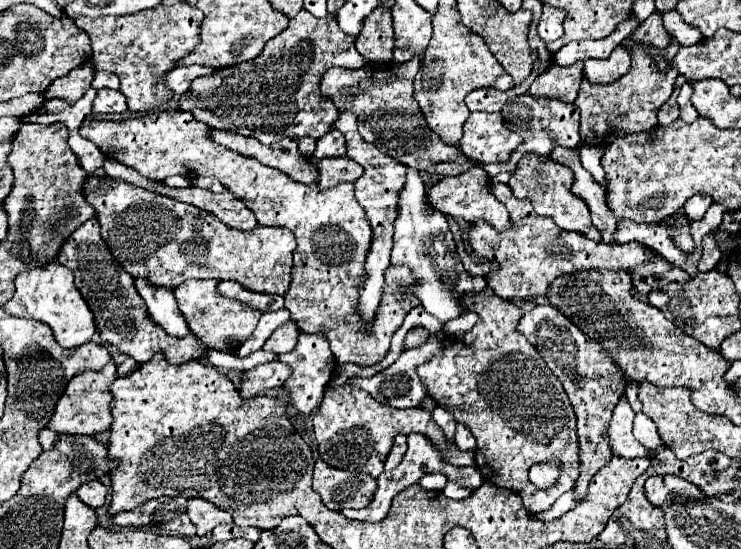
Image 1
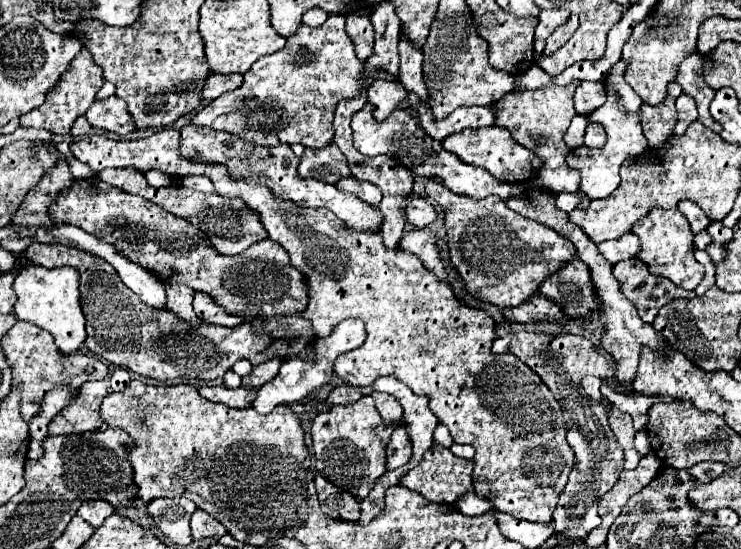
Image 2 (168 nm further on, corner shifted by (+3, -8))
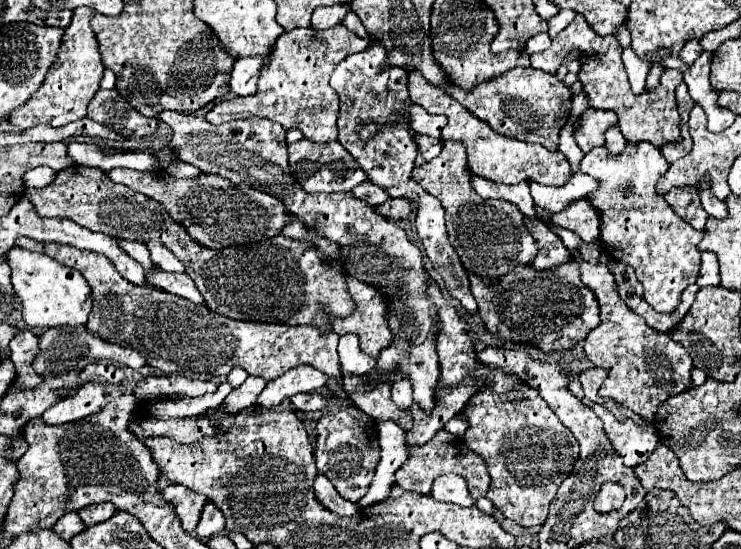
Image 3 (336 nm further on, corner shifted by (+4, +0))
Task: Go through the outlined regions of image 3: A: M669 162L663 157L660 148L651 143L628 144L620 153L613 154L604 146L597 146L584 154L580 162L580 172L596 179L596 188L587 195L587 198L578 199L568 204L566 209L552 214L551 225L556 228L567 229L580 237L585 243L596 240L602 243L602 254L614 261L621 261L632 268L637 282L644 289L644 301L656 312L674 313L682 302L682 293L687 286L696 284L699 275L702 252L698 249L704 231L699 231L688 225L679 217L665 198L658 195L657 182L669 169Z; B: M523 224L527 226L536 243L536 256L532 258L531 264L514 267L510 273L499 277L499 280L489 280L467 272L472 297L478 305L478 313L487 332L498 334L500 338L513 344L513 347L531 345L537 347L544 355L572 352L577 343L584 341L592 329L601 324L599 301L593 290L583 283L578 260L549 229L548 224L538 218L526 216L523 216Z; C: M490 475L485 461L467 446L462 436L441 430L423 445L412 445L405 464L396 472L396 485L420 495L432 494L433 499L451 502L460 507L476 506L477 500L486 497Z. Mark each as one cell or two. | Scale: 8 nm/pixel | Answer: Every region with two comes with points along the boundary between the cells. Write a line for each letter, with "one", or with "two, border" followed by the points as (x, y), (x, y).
A: two, border (585, 200), (589, 202), (597, 214), (599, 220), (598, 239)
B: two, border (573, 255), (560, 264), (544, 269), (537, 269), (530, 264)
C: two, border (432, 493), (432, 482), (440, 474), (456, 472), (466, 482), (468, 492), (476, 500)

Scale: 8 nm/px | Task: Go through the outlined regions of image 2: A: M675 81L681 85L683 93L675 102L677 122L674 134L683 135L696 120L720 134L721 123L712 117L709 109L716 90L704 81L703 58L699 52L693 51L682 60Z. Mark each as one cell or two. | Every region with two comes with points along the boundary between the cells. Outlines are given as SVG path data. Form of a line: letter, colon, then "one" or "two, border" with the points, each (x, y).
A: two, border (683, 93), (685, 92), (695, 103), (698, 113), (697, 120)

